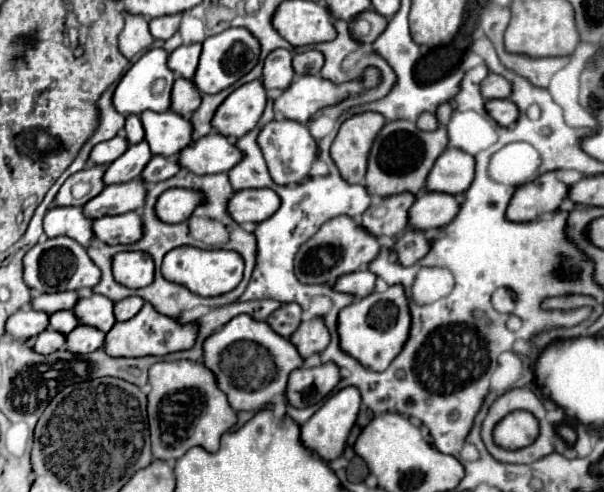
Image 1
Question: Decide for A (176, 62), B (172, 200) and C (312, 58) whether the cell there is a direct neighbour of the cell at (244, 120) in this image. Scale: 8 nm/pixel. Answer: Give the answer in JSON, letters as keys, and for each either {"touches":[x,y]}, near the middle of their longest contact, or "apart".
{"A":"apart","B":"apart","C":"apart"}

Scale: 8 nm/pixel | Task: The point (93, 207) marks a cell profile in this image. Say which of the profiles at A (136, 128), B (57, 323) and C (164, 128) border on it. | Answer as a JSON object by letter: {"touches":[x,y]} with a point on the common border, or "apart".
{"A":"apart","B":"apart","C":"apart"}

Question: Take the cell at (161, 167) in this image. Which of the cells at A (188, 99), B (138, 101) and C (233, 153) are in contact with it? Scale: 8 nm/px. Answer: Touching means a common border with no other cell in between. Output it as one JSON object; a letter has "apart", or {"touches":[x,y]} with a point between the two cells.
{"A":"apart","B":"apart","C":{"touches":[179,162]}}

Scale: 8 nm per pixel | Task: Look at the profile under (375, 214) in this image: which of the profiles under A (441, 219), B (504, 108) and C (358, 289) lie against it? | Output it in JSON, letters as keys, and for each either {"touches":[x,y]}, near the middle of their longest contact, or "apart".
{"A":{"touches":[409,210]},"B":"apart","C":"apart"}

